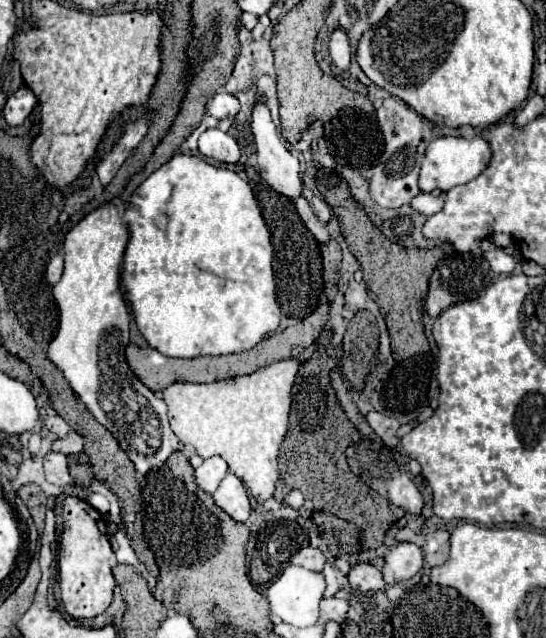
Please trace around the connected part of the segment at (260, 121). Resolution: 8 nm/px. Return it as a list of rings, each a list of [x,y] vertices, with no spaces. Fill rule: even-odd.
[[[257,97],[255,109],[253,109],[253,121],[251,121],[251,131],[255,137],[255,145],[257,145],[257,157],[259,157],[259,175],[261,179],[267,183],[269,189],[273,189],[279,195],[285,195],[287,199],[295,201],[297,197],[301,197],[303,191],[303,181],[299,177],[299,161],[297,157],[293,157],[285,145],[281,135],[275,131],[275,125],[271,121],[269,109],[263,103],[263,97]]]

